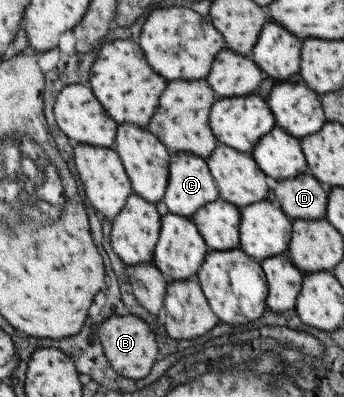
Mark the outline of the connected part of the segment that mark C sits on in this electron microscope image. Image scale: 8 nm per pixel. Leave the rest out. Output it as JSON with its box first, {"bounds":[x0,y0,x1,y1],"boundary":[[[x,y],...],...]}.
{"bounds":[163,153,220,217],"boundary":[[[172,153],[163,197],[168,211],[183,217],[192,217],[197,209],[220,197],[206,161],[192,154]]]}

